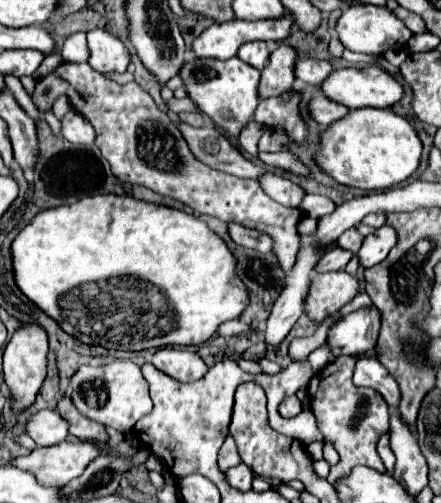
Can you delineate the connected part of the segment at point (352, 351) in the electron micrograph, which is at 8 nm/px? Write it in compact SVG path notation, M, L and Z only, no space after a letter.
M372 307L356 309L336 321L336 325L328 331L330 351L340 355L366 355L378 343L378 333L382 325L380 311Z

